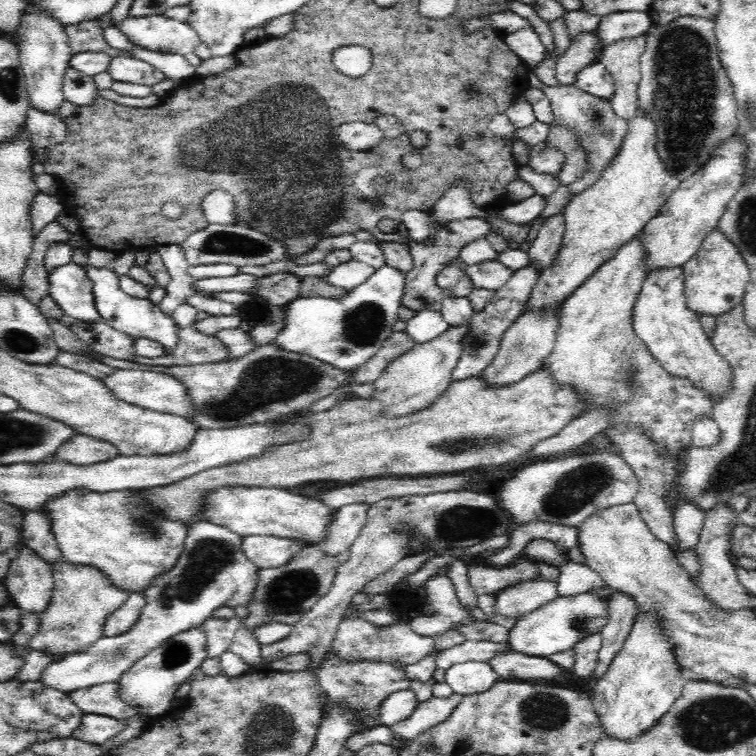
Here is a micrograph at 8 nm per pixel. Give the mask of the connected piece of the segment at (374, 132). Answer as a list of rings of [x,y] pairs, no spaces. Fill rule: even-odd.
[[[348,122],[336,128],[336,138],[346,148],[360,151],[376,146],[384,138],[384,133],[374,123]]]

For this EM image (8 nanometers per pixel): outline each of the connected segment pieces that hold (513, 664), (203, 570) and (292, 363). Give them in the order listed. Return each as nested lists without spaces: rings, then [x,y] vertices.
[[[517,651],[504,652],[504,654],[500,652],[487,664],[490,664],[502,681],[528,678],[553,680],[564,670],[546,657],[531,656]]]
[[[202,520],[191,523],[187,534],[179,562],[169,572],[154,578],[153,586],[142,593],[145,606],[138,622],[128,632],[103,636],[82,652],[50,663],[38,681],[68,694],[79,688],[118,682],[140,658],[152,653],[168,638],[202,626],[218,608],[246,607],[252,603],[260,569],[244,555],[244,537],[227,527]]]
[[[50,295],[42,297],[37,307],[50,323],[54,340],[60,351],[86,355],[120,370],[148,370],[171,374],[176,380],[183,382],[193,404],[193,415],[190,420],[198,429],[236,428],[256,422],[274,421],[297,411],[309,411],[309,407],[314,402],[332,394],[335,388],[342,383],[345,384],[356,372],[356,370],[334,368],[332,364],[306,354],[280,350],[273,342],[257,345],[255,350],[248,352],[246,356],[208,364],[167,367],[120,360],[94,352],[70,327],[64,326],[60,322],[64,312]]]

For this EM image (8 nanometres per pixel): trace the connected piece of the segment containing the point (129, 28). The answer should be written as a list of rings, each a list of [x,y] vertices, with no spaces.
[[[165,15],[126,17],[118,26],[130,43],[148,51],[186,56],[195,53],[200,39],[187,23]]]

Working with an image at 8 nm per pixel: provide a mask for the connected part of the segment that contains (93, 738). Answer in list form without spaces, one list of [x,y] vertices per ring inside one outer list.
[[[83,713],[80,726],[71,734],[82,742],[102,744],[124,730],[126,718],[112,718],[104,714]]]

